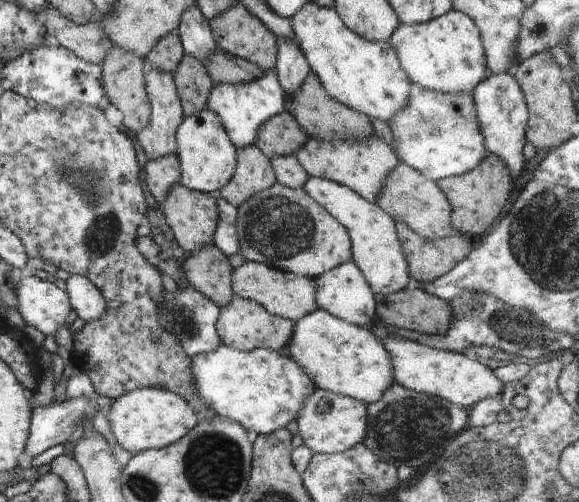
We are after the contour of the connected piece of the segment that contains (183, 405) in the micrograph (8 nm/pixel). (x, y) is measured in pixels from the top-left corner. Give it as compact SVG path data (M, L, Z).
M153 387L137 388L119 396L110 402L106 414L119 446L134 455L177 442L198 422L192 406L182 396Z

